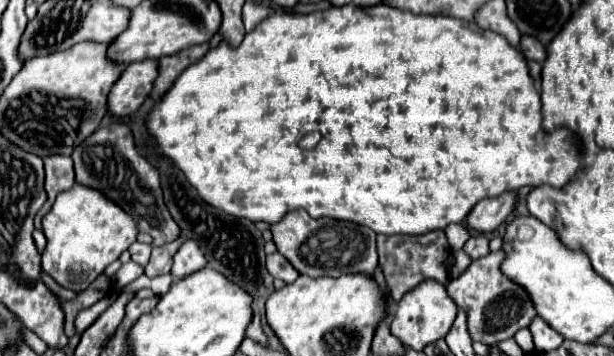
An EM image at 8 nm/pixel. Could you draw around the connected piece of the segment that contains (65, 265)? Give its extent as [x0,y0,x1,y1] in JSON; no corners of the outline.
[42,183,138,291]

